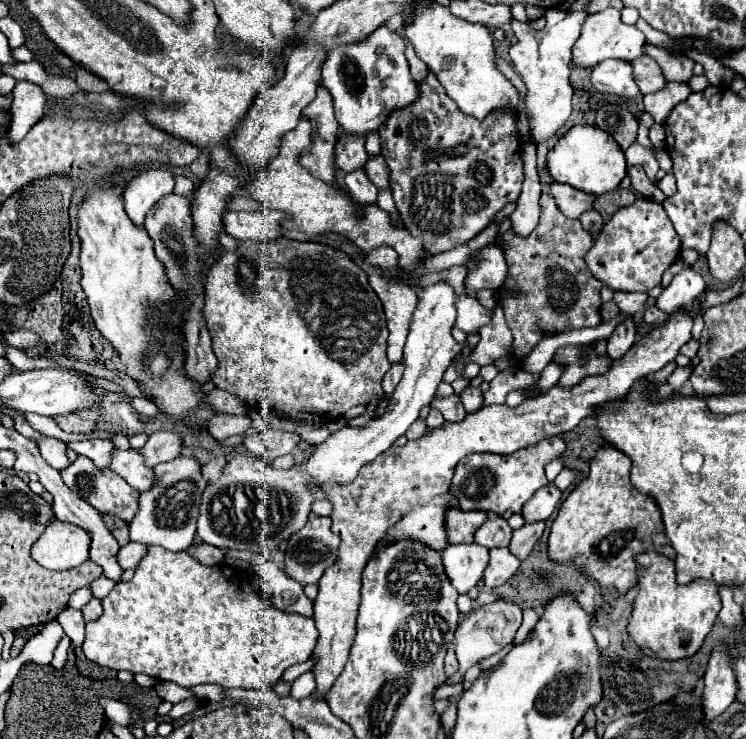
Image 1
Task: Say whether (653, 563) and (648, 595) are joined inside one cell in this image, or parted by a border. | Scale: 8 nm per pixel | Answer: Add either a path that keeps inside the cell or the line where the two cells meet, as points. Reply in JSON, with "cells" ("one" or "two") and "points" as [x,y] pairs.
{"cells":"one","points":[[648,580]]}

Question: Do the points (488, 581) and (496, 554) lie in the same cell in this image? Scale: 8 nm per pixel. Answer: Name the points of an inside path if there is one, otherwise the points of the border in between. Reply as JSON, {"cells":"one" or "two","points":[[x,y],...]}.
{"cells":"one","points":[[496,568]]}

